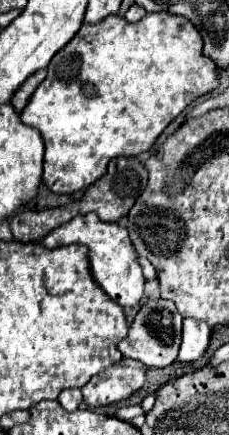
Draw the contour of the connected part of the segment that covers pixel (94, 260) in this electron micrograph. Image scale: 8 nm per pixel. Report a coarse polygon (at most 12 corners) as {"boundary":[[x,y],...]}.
{"boundary":[[79,215],[45,247],[89,247],[93,277],[125,309],[145,277],[123,225]]}

